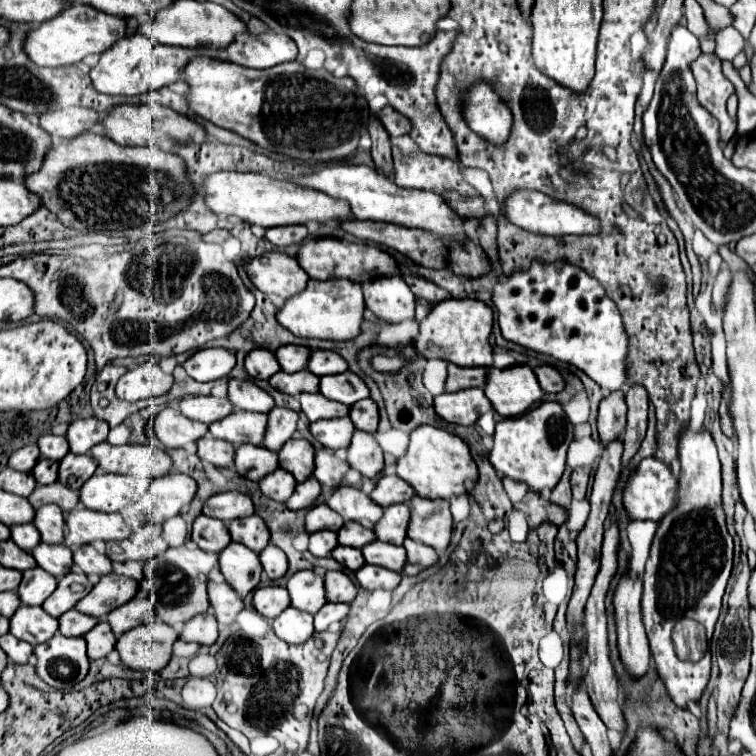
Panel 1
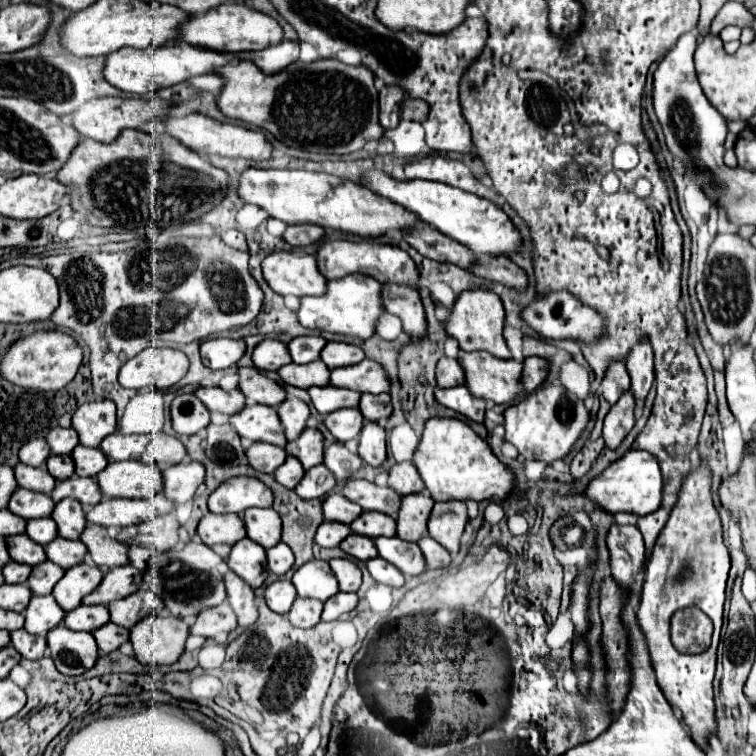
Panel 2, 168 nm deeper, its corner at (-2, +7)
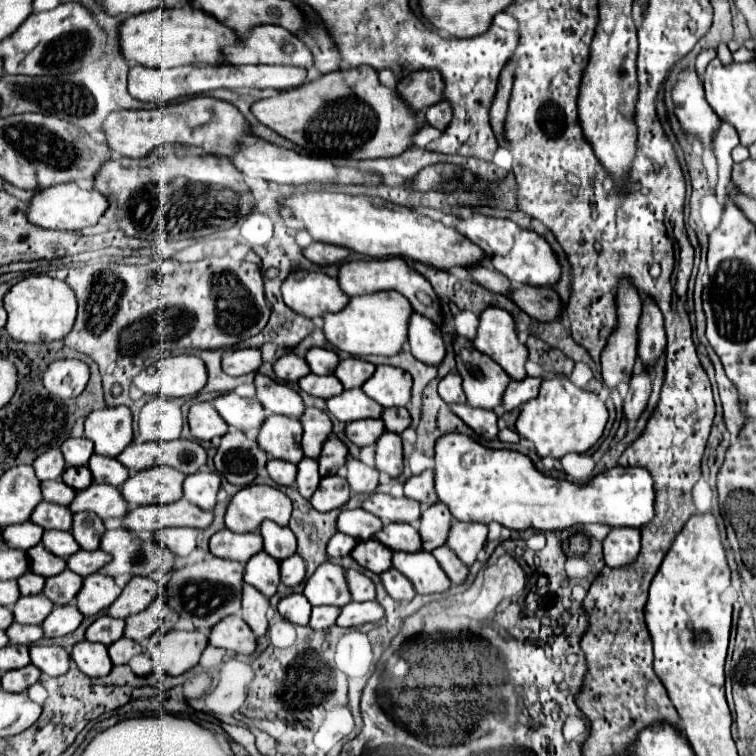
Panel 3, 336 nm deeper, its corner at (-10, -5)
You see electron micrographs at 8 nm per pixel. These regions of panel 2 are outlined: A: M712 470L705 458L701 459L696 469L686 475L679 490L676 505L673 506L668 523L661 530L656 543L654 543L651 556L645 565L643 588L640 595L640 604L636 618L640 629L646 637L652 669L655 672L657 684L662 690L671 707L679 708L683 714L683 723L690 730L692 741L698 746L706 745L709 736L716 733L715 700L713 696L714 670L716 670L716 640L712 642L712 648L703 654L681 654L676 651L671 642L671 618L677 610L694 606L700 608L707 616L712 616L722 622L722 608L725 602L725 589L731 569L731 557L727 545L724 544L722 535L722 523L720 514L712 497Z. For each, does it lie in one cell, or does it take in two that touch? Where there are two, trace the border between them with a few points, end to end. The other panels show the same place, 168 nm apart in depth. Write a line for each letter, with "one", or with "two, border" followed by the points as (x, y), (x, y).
A: one

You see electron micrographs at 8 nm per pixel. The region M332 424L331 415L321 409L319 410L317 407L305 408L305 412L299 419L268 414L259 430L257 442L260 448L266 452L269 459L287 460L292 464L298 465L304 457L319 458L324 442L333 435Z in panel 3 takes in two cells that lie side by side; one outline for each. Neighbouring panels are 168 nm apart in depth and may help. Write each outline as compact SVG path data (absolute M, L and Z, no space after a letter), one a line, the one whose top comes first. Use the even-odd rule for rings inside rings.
M305 408L302 417L299 418L303 424L302 449L307 458L319 458L326 439L333 435L332 419L329 413L319 408Z
M268 414L257 436L266 455L298 465L305 457L302 449L303 424L299 419Z

